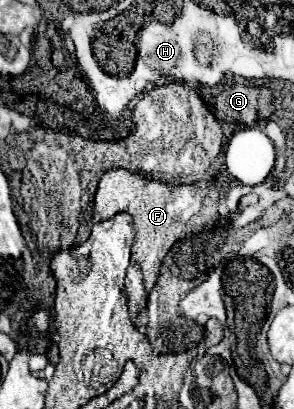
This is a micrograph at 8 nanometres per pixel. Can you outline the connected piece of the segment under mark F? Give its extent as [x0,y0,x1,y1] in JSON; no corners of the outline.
[93,146,252,336]

